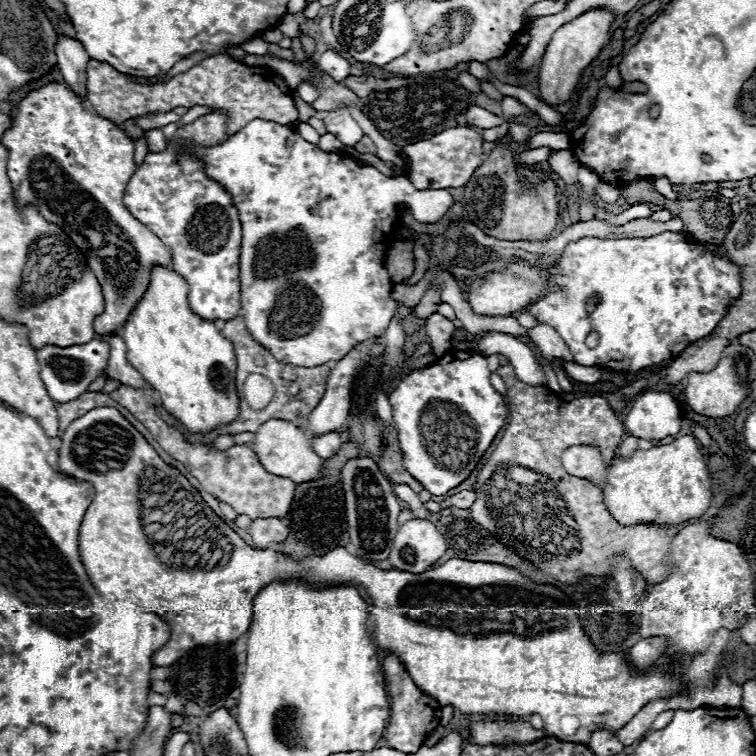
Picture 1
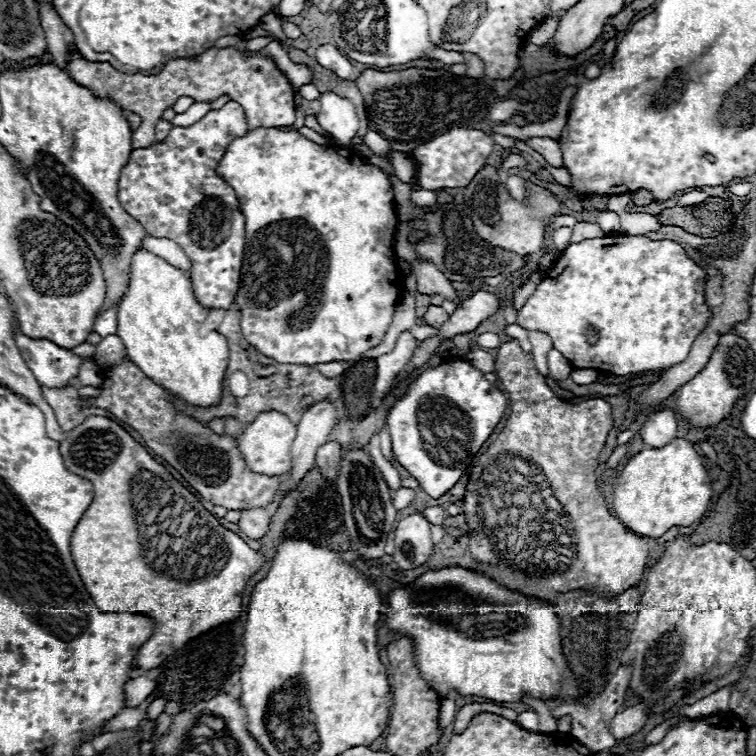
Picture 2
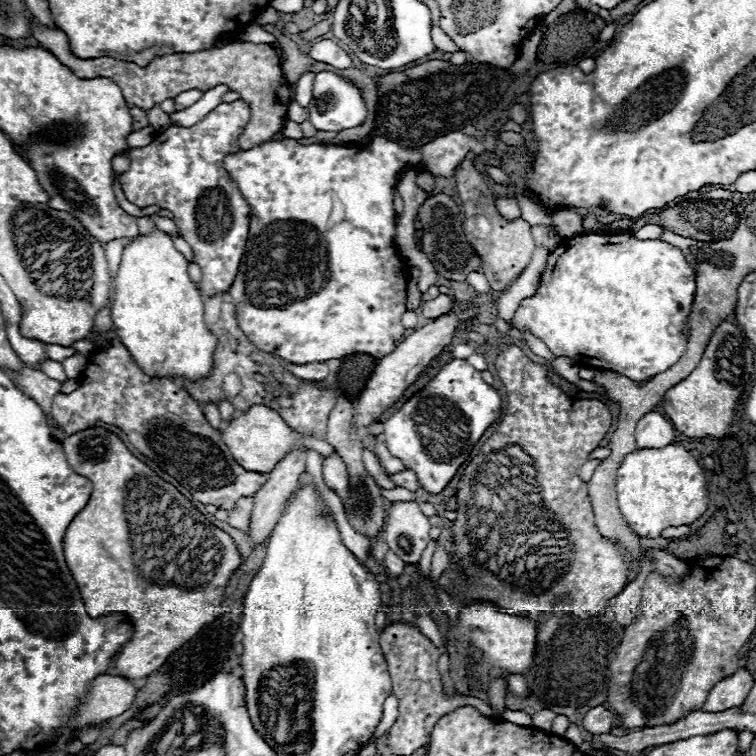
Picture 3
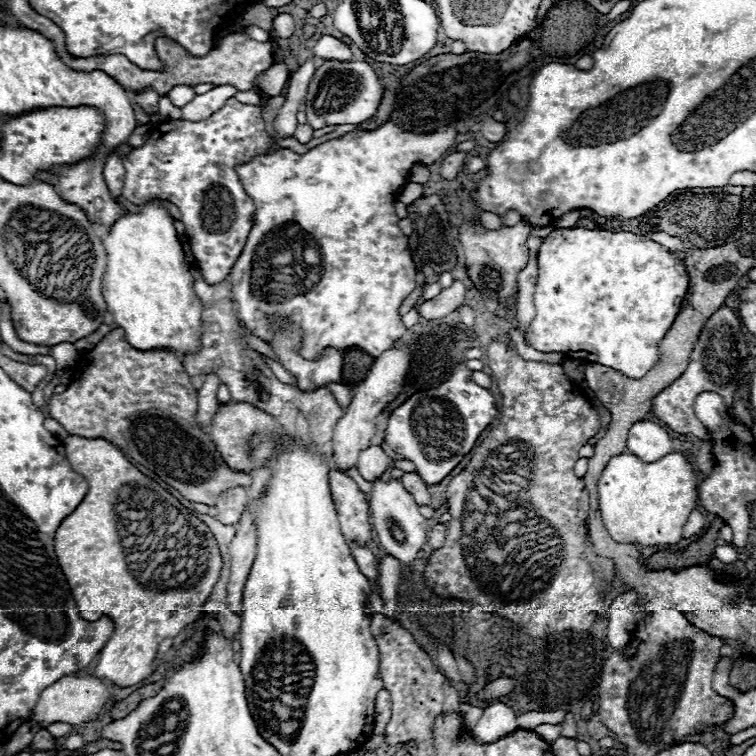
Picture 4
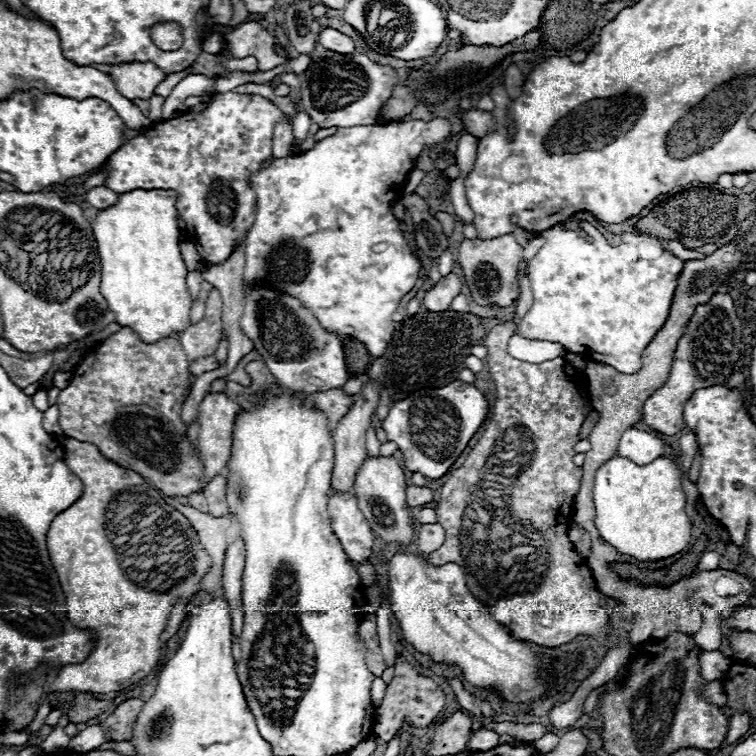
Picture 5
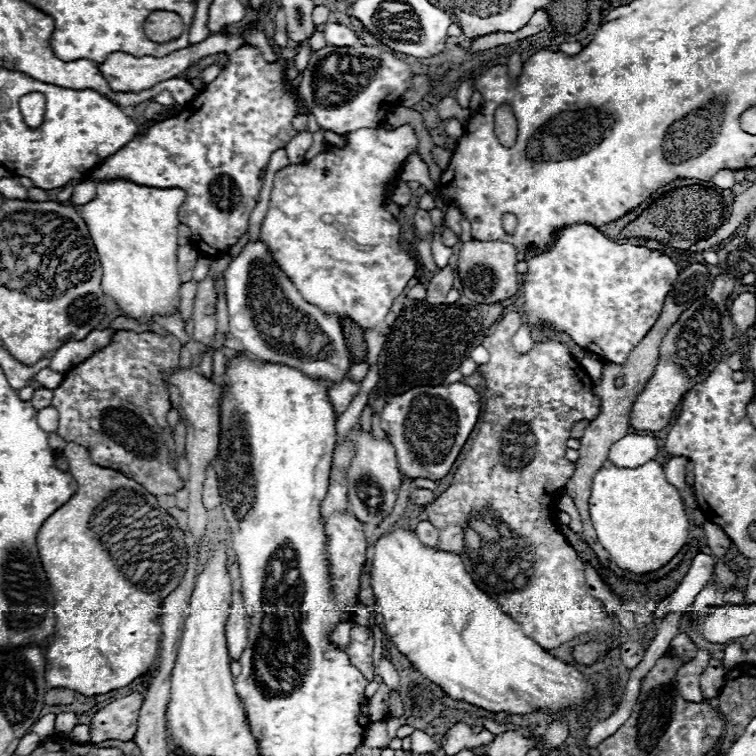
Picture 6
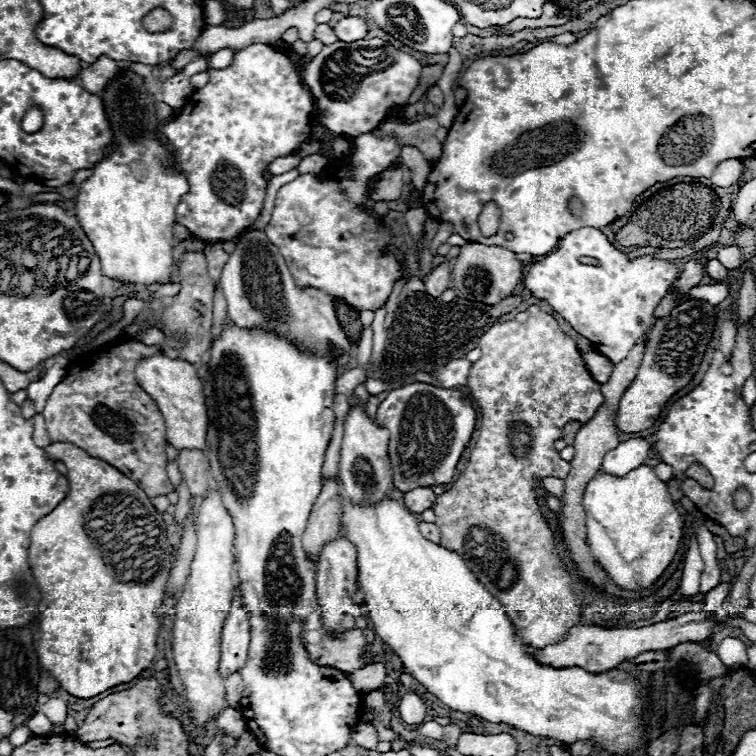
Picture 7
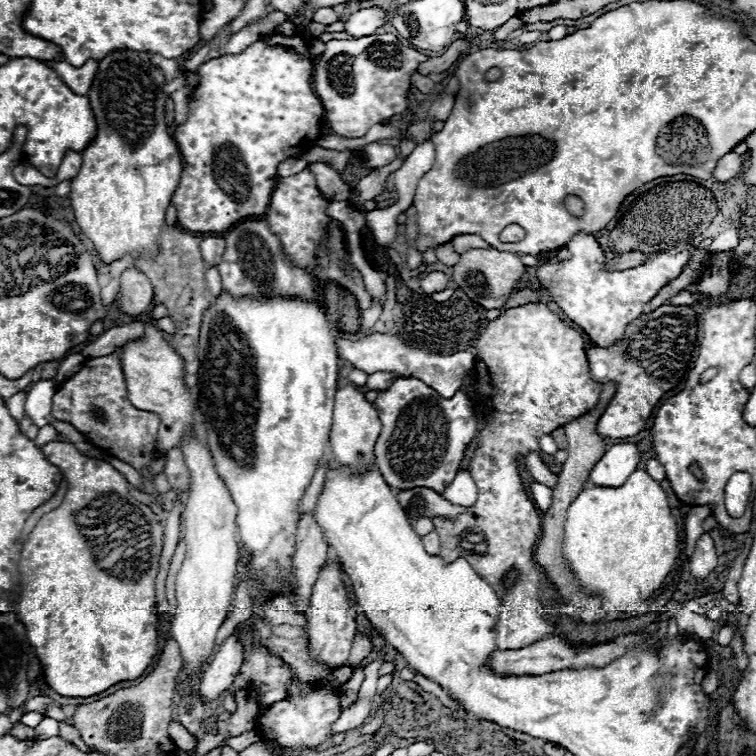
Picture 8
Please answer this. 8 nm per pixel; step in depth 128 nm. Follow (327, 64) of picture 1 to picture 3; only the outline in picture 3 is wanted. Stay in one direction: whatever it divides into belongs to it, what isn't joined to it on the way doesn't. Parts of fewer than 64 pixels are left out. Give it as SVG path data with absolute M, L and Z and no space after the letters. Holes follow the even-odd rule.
M320 40L320 42L316 42L310 48L308 56L314 58L314 60L318 60L318 62L324 62L324 64L330 64L334 68L340 68L340 70L352 66L352 58L336 42L332 42L332 40Z

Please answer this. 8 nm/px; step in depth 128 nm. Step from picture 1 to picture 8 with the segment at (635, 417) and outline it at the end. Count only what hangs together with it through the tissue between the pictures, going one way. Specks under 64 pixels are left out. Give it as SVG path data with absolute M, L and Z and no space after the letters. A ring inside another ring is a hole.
M614 444L596 462L590 472L590 484L594 486L622 486L628 476L636 470L640 462L640 452L636 444Z

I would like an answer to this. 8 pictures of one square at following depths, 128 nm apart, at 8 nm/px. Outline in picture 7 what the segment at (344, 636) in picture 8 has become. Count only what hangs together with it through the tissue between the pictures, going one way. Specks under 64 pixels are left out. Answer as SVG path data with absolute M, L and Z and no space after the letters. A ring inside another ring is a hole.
M338 536L324 544L318 558L318 568L316 568L316 598L318 598L318 608L322 612L324 626L328 626L330 630L356 628L354 620L362 614L360 604L354 602L356 594L358 594L356 546L346 536Z

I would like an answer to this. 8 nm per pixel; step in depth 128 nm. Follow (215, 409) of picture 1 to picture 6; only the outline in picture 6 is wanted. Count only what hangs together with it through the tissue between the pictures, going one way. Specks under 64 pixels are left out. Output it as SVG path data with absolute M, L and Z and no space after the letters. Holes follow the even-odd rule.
M114 180L98 182L96 198L82 206L80 216L84 218L90 238L102 262L102 290L114 298L116 306L126 318L136 322L152 320L154 316L174 314L180 304L180 274L178 274L178 208L184 204L186 194L180 188L148 188L132 182Z

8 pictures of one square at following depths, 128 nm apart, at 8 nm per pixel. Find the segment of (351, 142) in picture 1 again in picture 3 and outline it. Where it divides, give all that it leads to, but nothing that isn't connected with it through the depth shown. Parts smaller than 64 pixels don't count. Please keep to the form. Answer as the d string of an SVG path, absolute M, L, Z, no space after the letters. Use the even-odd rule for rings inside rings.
M320 72L314 78L314 98L308 104L308 112L310 112L310 122L314 124L316 130L324 130L324 132L340 132L340 130L348 130L348 128L356 128L364 122L368 110L366 104L358 92L356 86L352 86L350 82L342 80L340 76L332 74L332 72Z

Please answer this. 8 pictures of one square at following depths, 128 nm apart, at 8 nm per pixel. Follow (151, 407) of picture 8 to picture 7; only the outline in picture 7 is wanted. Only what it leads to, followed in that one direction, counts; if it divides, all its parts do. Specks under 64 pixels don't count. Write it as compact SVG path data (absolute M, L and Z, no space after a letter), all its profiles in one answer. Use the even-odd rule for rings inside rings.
M168 356L144 358L136 366L138 384L154 398L164 420L166 438L176 450L204 450L208 432L208 408L204 396L204 382L198 378L196 368L186 360L172 360Z

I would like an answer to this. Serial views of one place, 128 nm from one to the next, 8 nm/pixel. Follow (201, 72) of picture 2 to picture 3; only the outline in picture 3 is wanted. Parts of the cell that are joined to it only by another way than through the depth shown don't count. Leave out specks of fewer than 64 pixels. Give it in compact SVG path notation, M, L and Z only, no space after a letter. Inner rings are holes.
M40 24L32 26L32 34L38 42L46 44L48 50L66 66L70 68L78 78L108 78L116 82L122 88L122 94L130 106L156 106L164 102L166 98L174 98L184 90L198 88L202 92L226 84L230 90L240 94L240 100L244 100L250 106L252 118L250 126L246 126L244 136L240 136L238 144L242 150L248 150L260 142L266 142L274 134L278 134L286 124L288 104L290 104L290 84L284 78L280 58L274 54L276 50L270 44L250 44L250 42L232 42L222 48L210 48L200 50L192 54L166 54L162 58L152 60L148 68L140 68L132 62L120 62L116 58L92 58L82 60L74 56L70 50L70 40L62 30L48 30ZM146 126L146 128L142 128L142 130L136 130L136 132L132 132L132 134L128 136L128 140L126 140L128 150L132 150L132 148L140 148L140 146L146 146L146 144L152 142L152 138L154 138L154 128Z

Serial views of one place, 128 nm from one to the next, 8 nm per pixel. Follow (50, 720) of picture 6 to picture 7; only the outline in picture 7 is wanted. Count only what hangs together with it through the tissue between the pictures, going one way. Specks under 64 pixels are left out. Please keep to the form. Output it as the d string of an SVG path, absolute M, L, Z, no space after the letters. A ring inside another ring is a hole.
M36 712L32 718L30 718L30 722L27 722L27 726L35 735L42 736L49 733L52 723L48 722L48 718L46 718L44 714Z

